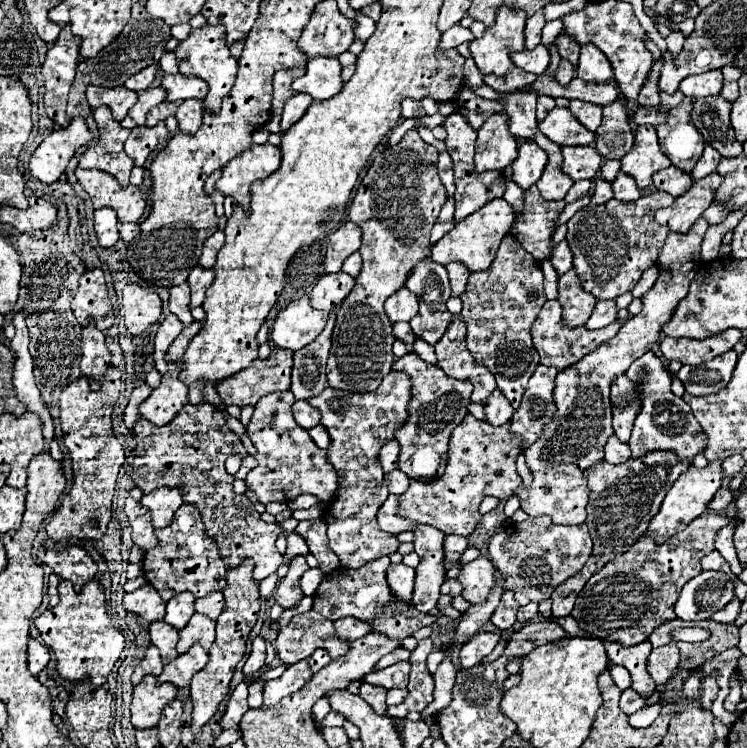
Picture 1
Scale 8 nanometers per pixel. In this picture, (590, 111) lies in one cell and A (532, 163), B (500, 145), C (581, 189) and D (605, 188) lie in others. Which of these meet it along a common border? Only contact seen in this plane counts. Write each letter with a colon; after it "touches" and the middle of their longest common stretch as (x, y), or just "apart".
A: apart
B: apart
C: apart
D: apart

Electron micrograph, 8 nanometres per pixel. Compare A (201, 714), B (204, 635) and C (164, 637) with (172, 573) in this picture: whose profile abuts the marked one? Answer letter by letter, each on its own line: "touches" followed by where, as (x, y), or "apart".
A: touches (226, 581)
B: apart
C: apart

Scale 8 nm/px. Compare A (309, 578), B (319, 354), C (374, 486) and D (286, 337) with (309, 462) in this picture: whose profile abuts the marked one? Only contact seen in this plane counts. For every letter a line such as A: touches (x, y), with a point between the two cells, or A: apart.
A: apart
B: touches (293, 394)
C: touches (329, 461)
D: apart

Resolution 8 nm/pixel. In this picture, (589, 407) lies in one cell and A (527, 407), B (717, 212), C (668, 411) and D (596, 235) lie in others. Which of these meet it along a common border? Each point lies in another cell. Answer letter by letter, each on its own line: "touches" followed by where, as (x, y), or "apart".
A: touches (553, 415)
B: touches (705, 219)
C: touches (637, 358)
D: touches (661, 248)

